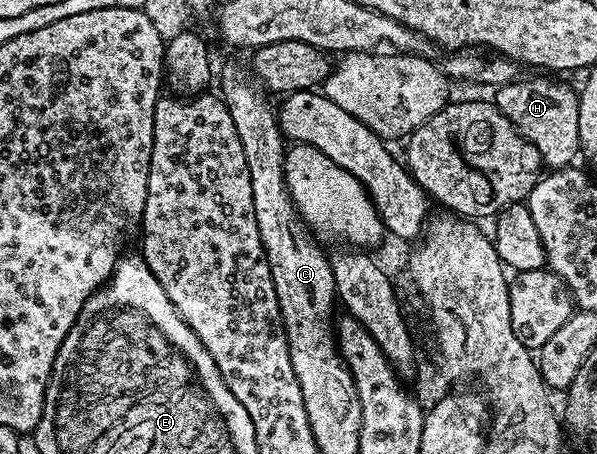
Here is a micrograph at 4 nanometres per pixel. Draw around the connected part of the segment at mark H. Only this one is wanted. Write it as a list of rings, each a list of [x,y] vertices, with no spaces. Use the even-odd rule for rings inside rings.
[[[535,75],[539,77],[520,76],[511,81],[508,85],[498,86],[494,90],[493,104],[501,110],[507,118],[516,125],[519,133],[527,141],[537,147],[537,151],[543,156],[544,166],[548,170],[554,171],[564,169],[575,161],[575,156],[580,156],[581,146],[579,144],[579,111],[581,108],[581,97],[578,92],[575,93],[563,81],[558,81],[555,75]]]

